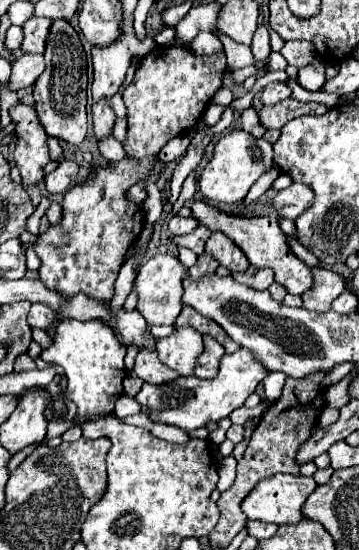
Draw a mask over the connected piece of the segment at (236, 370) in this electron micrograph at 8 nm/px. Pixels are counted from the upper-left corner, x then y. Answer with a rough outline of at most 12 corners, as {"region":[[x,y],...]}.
{"region":[[250,350],[222,356],[214,380],[144,384],[154,422],[184,432],[240,408],[268,370]]}

